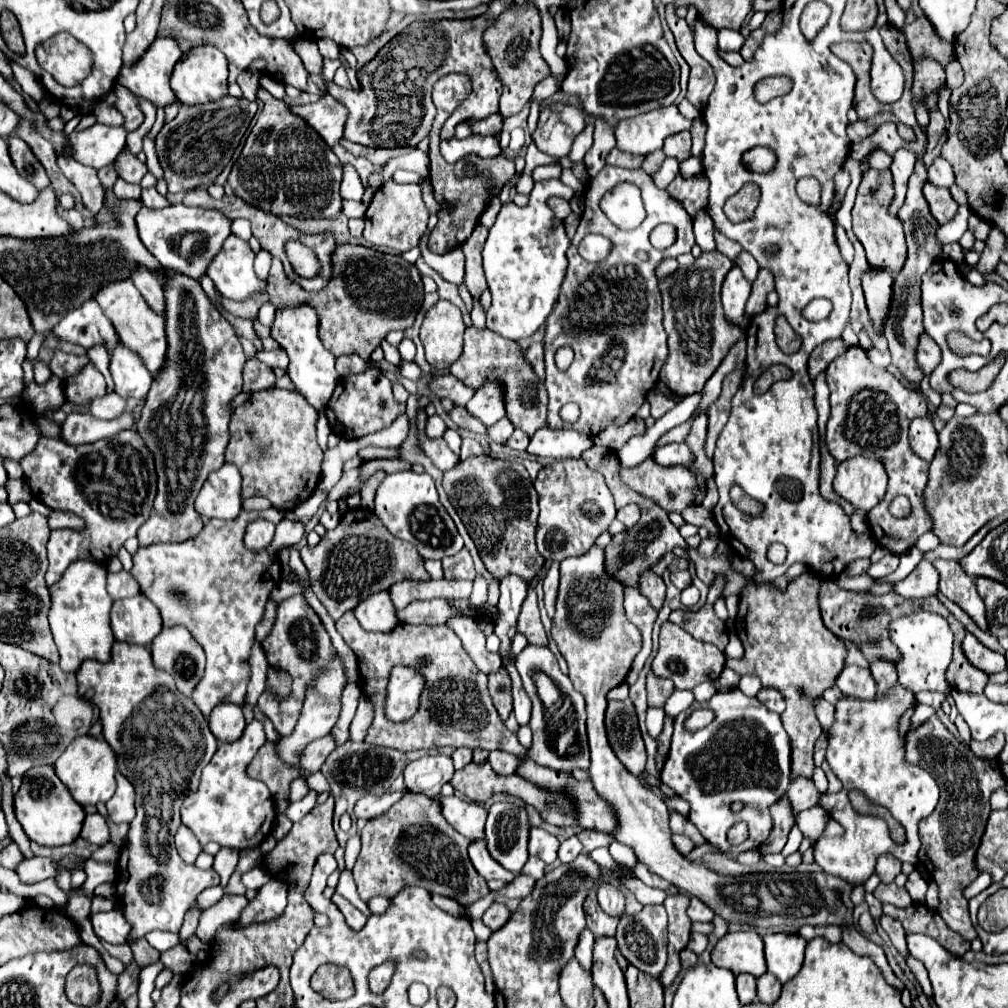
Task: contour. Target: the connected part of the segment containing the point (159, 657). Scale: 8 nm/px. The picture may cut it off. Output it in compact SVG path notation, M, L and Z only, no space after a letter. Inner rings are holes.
M163 627L151 643L151 655L155 667L173 675L179 691L189 697L205 669L205 651L193 635L185 627Z

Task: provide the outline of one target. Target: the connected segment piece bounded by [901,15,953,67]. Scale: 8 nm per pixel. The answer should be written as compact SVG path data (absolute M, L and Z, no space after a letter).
M925 15L917 17L911 25L905 25L901 29L907 37L907 45L911 49L913 59L921 59L925 55L937 59L943 67L953 59L953 45L935 35L935 29Z

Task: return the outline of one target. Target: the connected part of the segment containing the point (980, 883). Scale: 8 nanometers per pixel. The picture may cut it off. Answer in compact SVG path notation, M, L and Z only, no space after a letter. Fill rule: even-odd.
M981 873L979 875L979 879L977 879L977 883L975 885L971 885L971 887L967 887L967 899L973 899L973 895L975 893L981 893L987 885L991 885L993 881L991 881L991 875L989 873Z

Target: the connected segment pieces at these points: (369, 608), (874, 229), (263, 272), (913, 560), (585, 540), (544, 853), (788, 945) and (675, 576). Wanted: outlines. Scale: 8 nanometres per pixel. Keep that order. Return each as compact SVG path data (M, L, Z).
M379 591L371 597L367 597L365 601L361 601L355 607L355 617L361 623L361 627L365 631L377 631L377 633L387 633L391 631L395 625L399 625L397 619L397 611L391 603L389 591Z
M869 169L861 179L857 199L853 205L853 231L861 241L861 245L865 247L867 259L873 269L899 273L907 259L907 247L905 247L905 233L903 233L901 219L889 215L889 205L893 197L895 197L895 191L893 191L891 171Z
M261 251L261 253L255 257L255 275L257 275L261 281L267 279L269 265L271 265L271 257L267 255L267 251Z
M913 547L911 551L907 551L907 553L901 555L901 563L899 563L897 571L893 571L893 573L887 575L887 577L876 579L876 583L897 583L897 581L905 579L905 577L917 567L917 563L919 563L921 559L923 559L923 551L919 551L917 547Z
M565 459L543 467L533 485L541 509L536 528L536 545L547 561L563 561L567 557L585 555L595 545L595 539L607 531L615 519L617 509L603 475L589 469L583 459Z
M541 827L529 829L529 855L541 857L545 863L553 863L557 859L559 839L551 833L547 833Z
M765 935L765 959L767 969L773 973L781 983L787 983L801 971L803 965L803 951L805 939L799 935Z
M675 571L675 573L671 573L671 581L675 583L677 589L685 589L691 585L691 573L689 571Z

